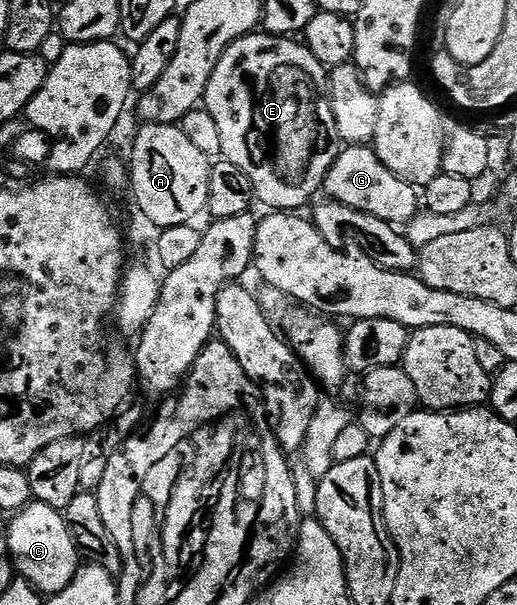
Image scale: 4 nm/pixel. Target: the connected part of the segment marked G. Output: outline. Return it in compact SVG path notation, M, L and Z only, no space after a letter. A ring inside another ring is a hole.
M346 146L339 149L338 159L332 164L324 183L324 194L329 201L340 206L364 212L368 216L376 216L391 224L408 224L420 213L420 194L400 176L388 172L369 146Z

